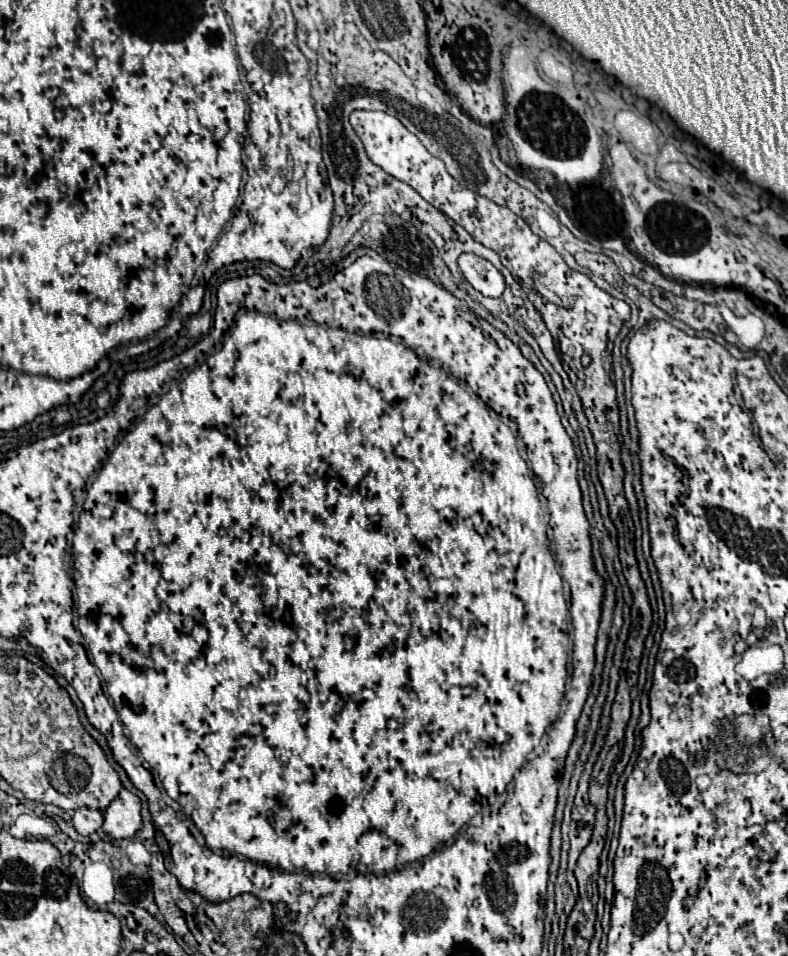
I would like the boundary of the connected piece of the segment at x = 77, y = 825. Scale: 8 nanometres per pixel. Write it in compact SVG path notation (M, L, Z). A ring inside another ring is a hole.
M82 807L82 809L74 811L72 823L74 823L74 829L80 835L92 835L92 833L96 833L102 827L104 815L100 811L92 811L92 809L84 809Z

